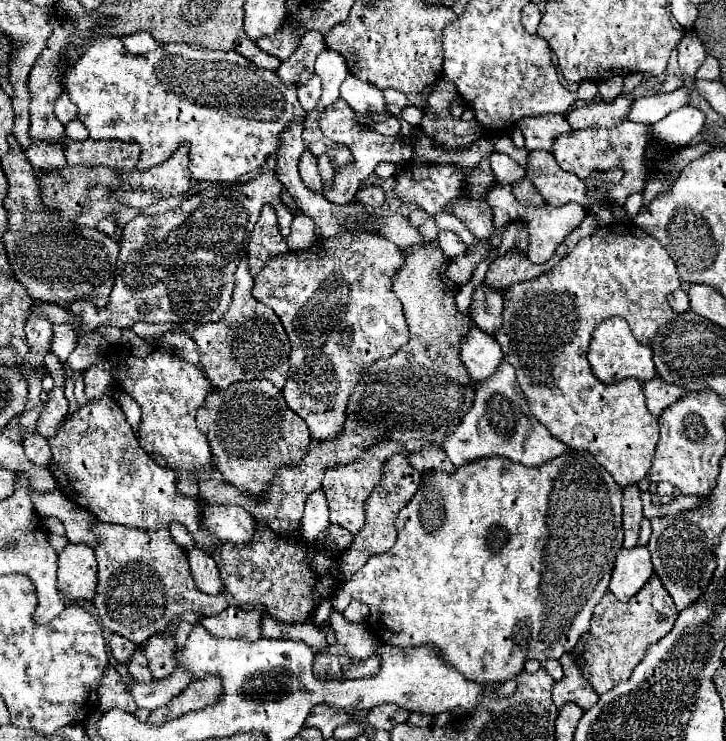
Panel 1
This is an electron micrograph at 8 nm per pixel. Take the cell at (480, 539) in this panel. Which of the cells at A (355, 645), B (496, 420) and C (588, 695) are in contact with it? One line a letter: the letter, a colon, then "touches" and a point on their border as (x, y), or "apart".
A: touches (374, 632)
B: touches (512, 460)
C: touches (562, 654)

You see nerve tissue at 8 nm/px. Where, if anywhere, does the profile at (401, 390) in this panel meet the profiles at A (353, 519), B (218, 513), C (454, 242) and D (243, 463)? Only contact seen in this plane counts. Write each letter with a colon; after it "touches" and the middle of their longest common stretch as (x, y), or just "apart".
A: touches (362, 454)
B: touches (232, 505)
C: touches (442, 251)
D: touches (268, 480)

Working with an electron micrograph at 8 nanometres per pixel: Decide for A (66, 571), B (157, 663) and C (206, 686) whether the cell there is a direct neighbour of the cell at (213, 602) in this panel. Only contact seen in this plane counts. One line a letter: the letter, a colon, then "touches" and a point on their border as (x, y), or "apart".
A: touches (96, 573)
B: touches (150, 636)
C: apart

